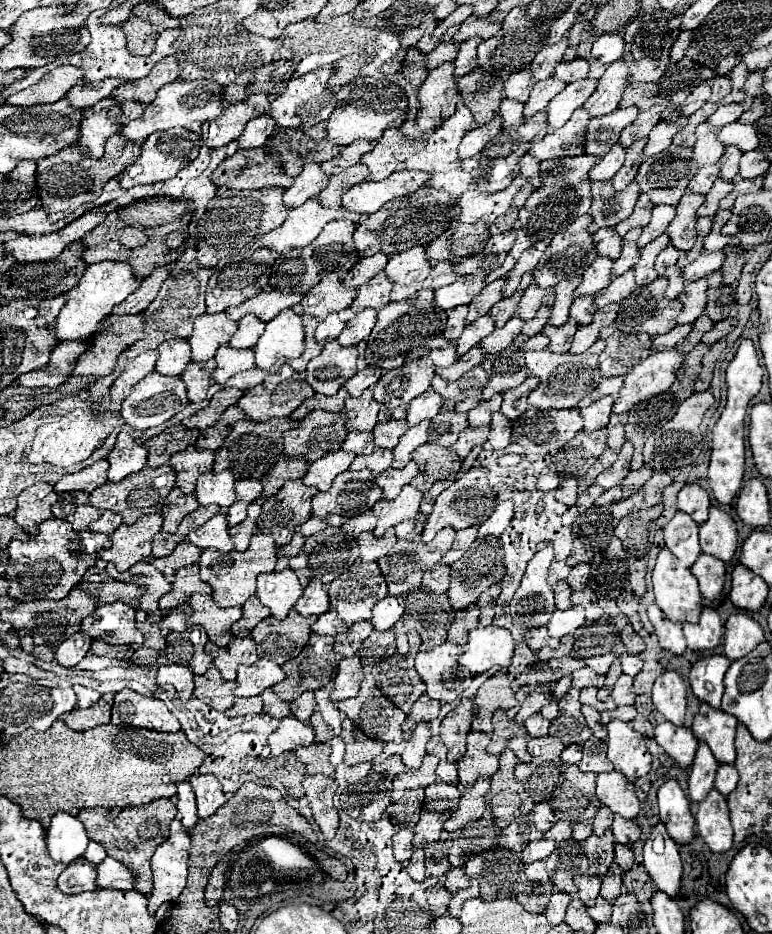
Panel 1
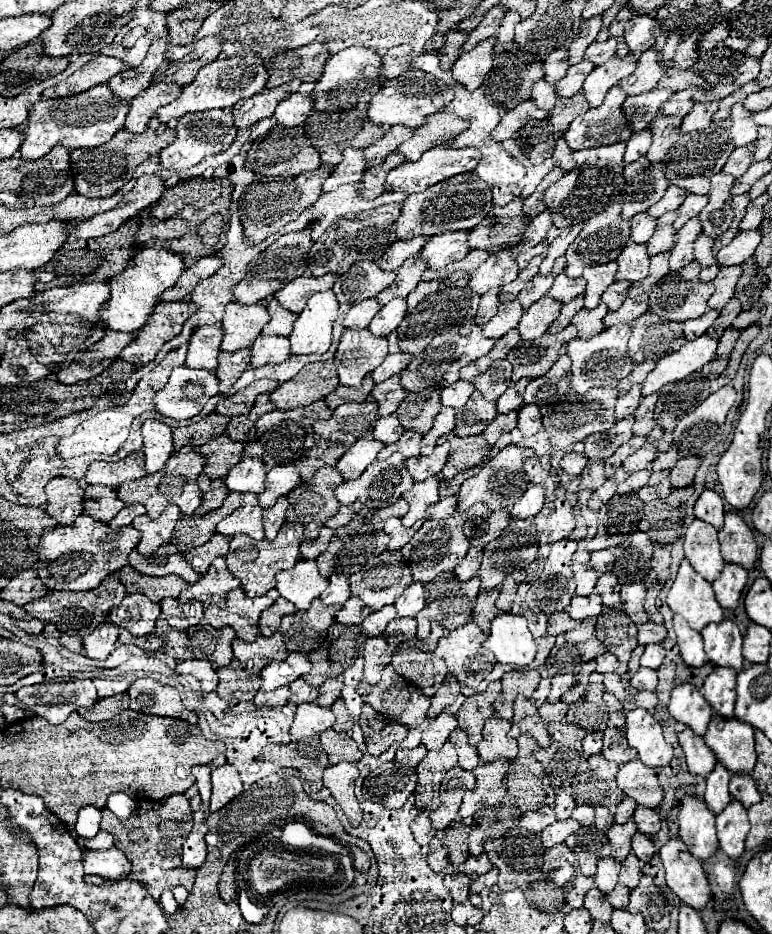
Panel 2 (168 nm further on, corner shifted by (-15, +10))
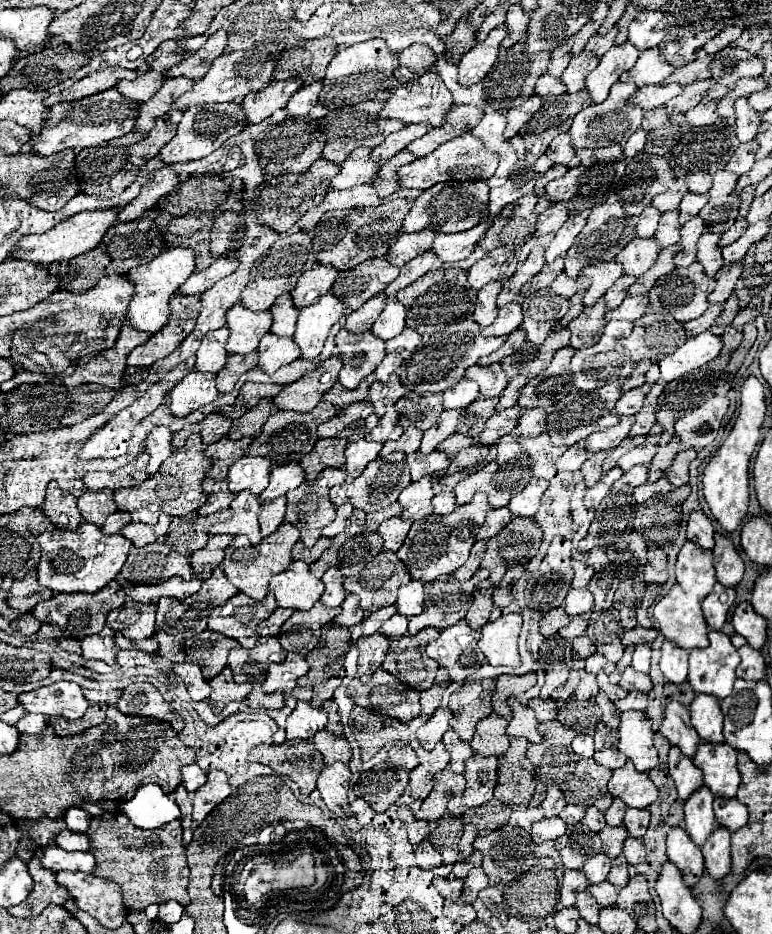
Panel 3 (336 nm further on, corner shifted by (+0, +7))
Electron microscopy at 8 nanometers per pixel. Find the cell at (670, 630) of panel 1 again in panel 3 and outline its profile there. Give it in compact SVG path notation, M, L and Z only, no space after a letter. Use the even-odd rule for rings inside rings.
M665 640L663 648L661 648L661 672L663 676L673 682L673 684L681 684L687 680L687 672L689 672L689 664L687 664L687 650L681 650L677 646L673 646L673 642Z

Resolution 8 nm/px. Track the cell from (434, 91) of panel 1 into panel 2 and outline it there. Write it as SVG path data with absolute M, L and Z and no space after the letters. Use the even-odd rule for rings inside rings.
M494 37L478 43L472 51L462 53L456 63L452 65L452 75L454 79L464 85L466 89L474 91L482 85L484 75L492 69L492 45L494 45Z

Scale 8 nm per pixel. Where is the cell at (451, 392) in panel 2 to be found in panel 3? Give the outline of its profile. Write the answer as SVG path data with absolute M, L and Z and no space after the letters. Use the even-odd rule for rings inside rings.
M463 380L457 386L449 388L443 392L443 404L445 410L453 410L453 408L467 408L471 402L475 402L479 398L479 386L477 382L471 380Z

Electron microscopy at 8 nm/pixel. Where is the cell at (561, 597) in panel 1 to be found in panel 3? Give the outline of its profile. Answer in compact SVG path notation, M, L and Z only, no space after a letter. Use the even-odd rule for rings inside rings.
M573 560L573 570L575 570L573 588L585 588L589 584L589 580L593 578L593 574L595 574L595 570L583 560Z

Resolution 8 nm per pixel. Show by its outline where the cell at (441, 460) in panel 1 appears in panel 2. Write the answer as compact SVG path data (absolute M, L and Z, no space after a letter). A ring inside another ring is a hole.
M450 433L448 437L442 437L444 441L450 441L450 445L452 445L448 461L442 469L444 479L452 479L452 475L456 475L458 471L482 465L488 459L488 453L490 453L490 445L484 443L482 435L472 437L472 441L464 441L464 439L460 439L456 435L452 437L452 435L454 433Z

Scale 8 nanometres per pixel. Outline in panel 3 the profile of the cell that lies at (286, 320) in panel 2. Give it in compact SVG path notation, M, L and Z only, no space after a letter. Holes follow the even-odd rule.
M281 294L277 298L277 302L271 306L269 310L273 314L273 326L271 326L271 334L277 336L293 336L295 332L295 324L299 318L299 308L295 308L291 294Z

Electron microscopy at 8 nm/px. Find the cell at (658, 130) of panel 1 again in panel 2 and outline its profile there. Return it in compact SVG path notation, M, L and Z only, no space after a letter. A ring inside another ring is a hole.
M718 101L696 104L692 111L683 119L678 131L682 134L687 134L708 128L717 109Z

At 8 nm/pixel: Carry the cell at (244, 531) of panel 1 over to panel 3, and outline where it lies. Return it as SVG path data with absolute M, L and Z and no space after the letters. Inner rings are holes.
M279 496L279 498L275 498L275 500L267 500L267 502L261 506L259 524L261 524L261 534L263 534L263 536L273 534L273 532L283 524L285 504L287 504L287 498L285 498L285 496Z

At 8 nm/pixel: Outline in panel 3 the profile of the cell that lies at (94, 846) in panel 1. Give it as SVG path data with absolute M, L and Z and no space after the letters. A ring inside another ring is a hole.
M61 830L53 842L63 848L63 850L89 850L89 836L83 832L73 832L73 830Z

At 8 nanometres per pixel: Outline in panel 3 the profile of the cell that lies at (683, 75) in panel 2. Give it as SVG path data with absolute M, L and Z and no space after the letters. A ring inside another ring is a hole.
M706 54L705 56L699 56L695 62L678 68L673 74L665 79L663 84L676 82L683 86L687 86L696 80L707 79L711 77L711 68L713 56Z

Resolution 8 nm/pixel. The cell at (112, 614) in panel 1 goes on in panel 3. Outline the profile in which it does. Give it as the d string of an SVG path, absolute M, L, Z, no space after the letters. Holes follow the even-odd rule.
M127 598L121 610L109 612L107 626L111 626L115 632L121 632L125 638L133 642L151 638L155 632L155 612L157 612L157 606L153 604L145 606Z

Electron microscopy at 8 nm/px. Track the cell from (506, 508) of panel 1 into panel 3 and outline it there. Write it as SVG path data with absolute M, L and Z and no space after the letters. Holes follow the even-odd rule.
M533 478L533 482L521 494L511 498L509 510L513 512L513 516L535 516L539 502L541 502L541 496L547 488L549 488L547 480Z

